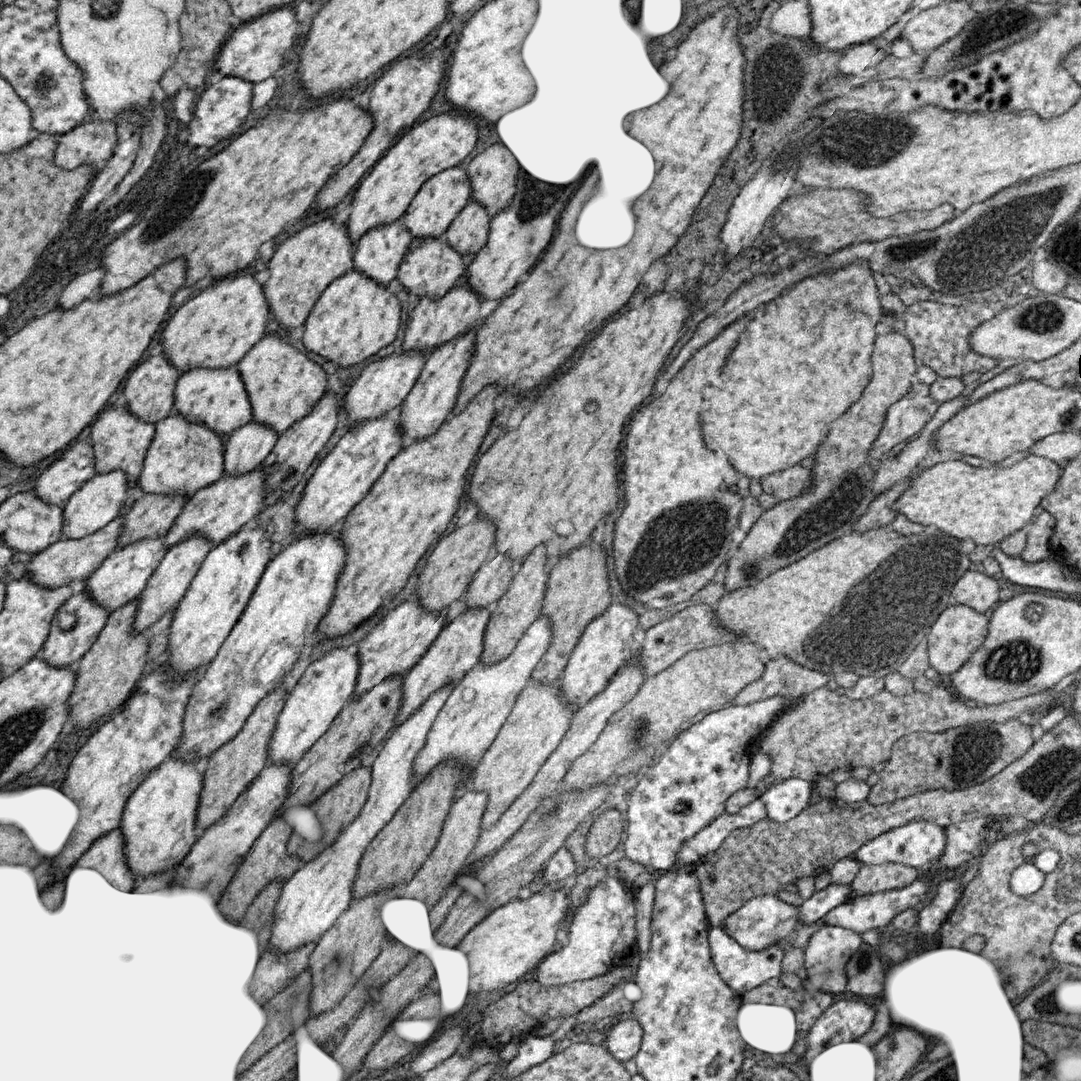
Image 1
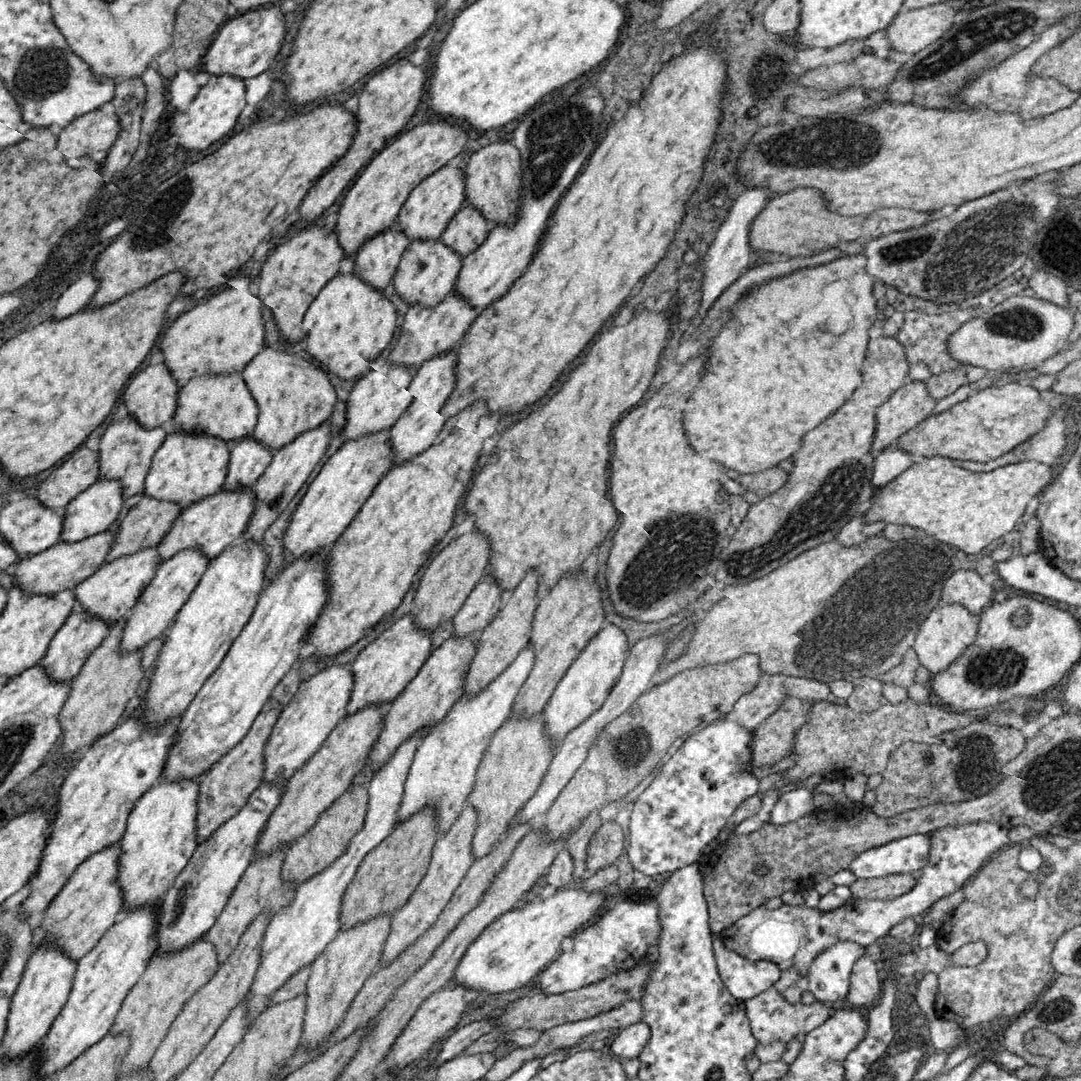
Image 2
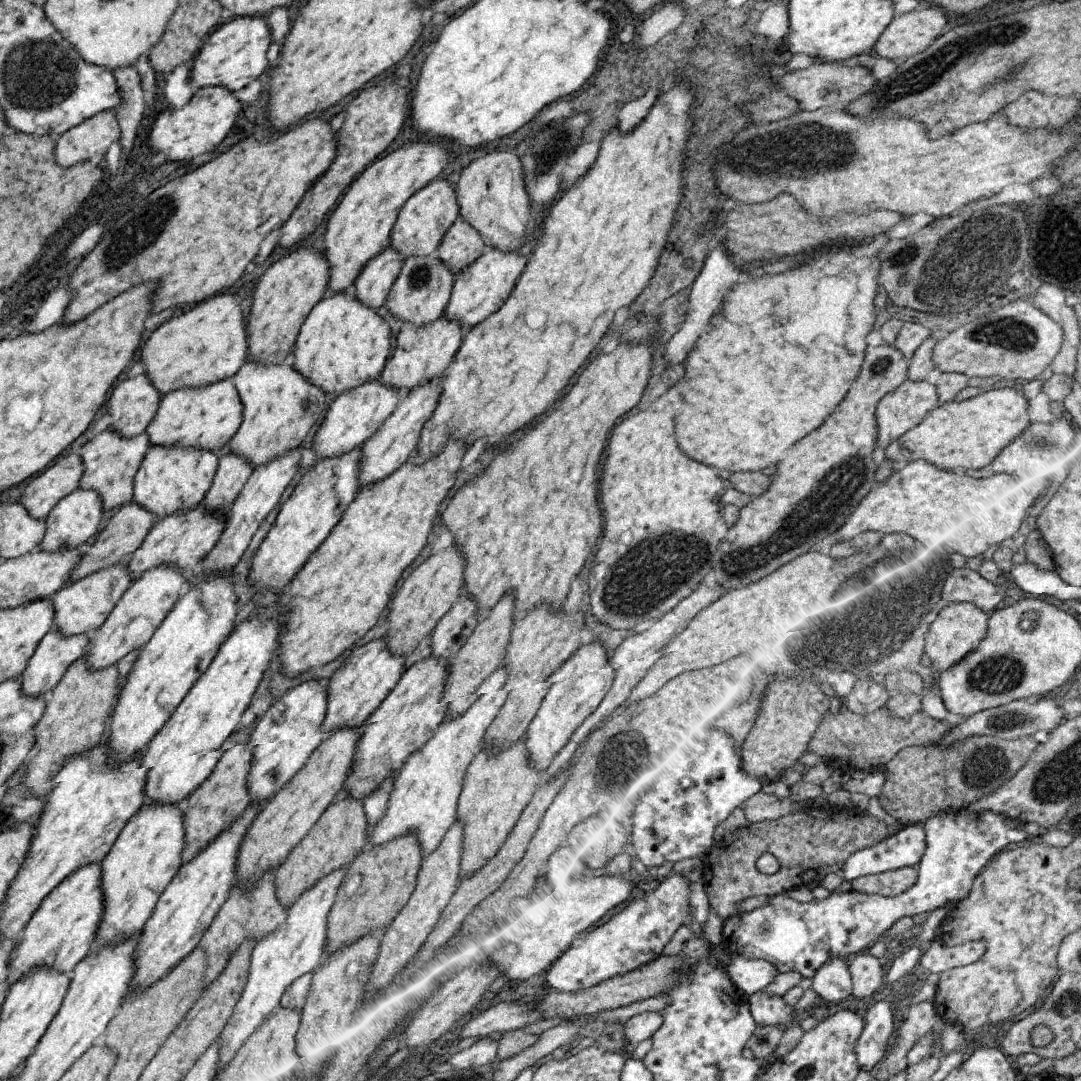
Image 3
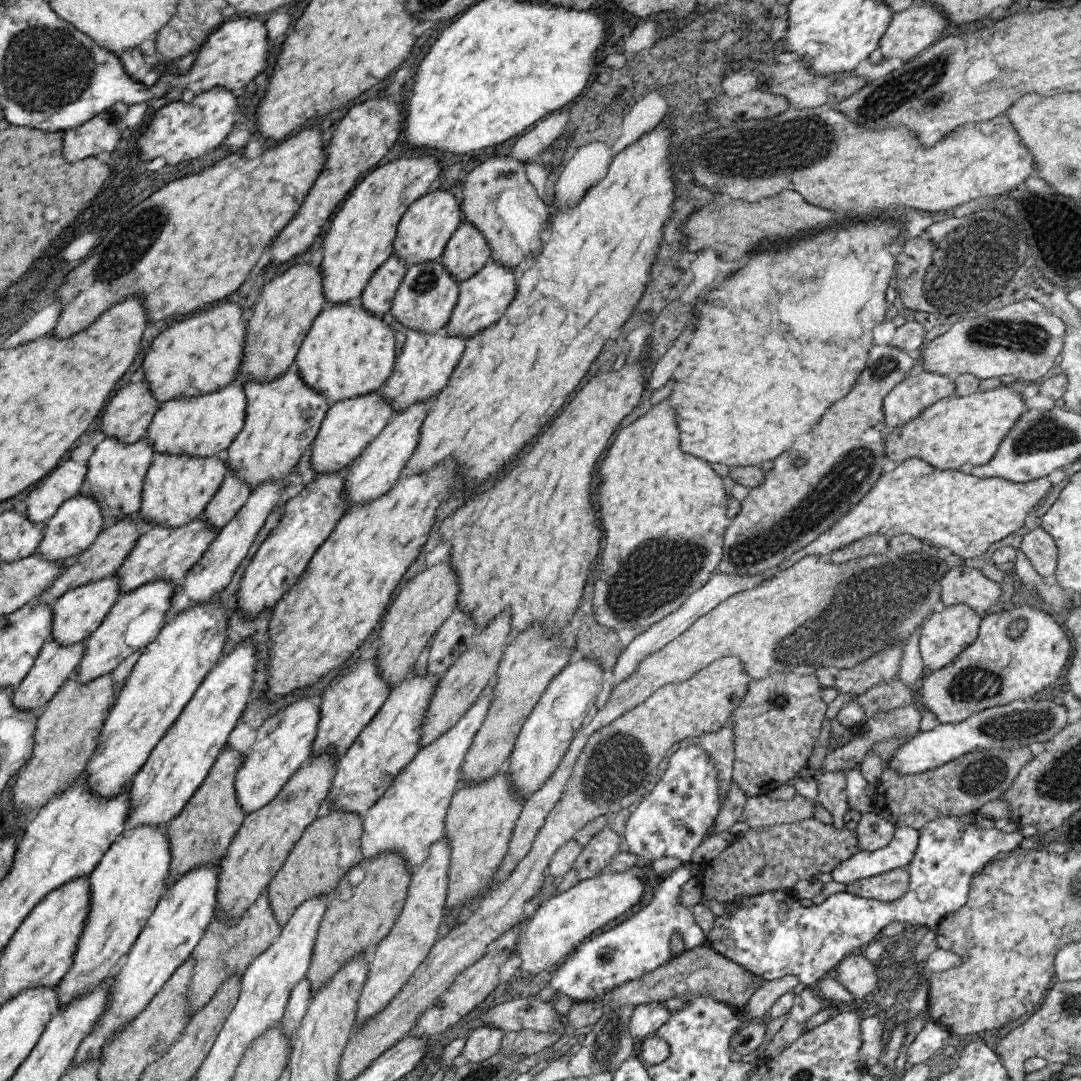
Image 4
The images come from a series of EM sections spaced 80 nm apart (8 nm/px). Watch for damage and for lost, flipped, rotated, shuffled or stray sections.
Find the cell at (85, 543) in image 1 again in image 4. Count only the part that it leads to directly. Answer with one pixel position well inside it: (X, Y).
(14, 585)

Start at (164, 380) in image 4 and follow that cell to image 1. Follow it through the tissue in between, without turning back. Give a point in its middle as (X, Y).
(213, 332)

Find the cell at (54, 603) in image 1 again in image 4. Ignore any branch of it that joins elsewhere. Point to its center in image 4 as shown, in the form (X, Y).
(8, 647)

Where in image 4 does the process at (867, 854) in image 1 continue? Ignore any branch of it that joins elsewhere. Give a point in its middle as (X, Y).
(900, 851)

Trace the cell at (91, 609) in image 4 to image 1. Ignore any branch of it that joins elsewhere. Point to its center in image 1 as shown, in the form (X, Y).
(120, 579)

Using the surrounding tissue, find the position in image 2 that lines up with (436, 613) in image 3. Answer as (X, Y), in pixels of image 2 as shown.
(447, 613)

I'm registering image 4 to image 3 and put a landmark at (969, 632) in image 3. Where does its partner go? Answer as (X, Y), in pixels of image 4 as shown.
(962, 635)

